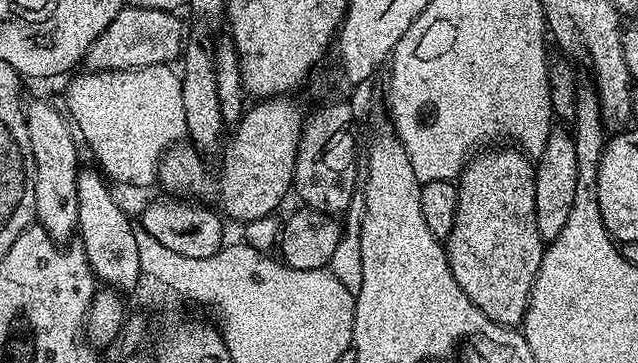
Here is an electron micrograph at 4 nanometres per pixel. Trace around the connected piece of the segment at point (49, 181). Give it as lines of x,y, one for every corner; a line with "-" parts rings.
34,100
31,104
29,101
24,111
28,142
32,146
34,215
37,223
54,239
54,243
62,246
73,241
78,231
80,205
76,202
76,178
80,171
79,141
72,131
71,121
61,111
58,113
48,101

